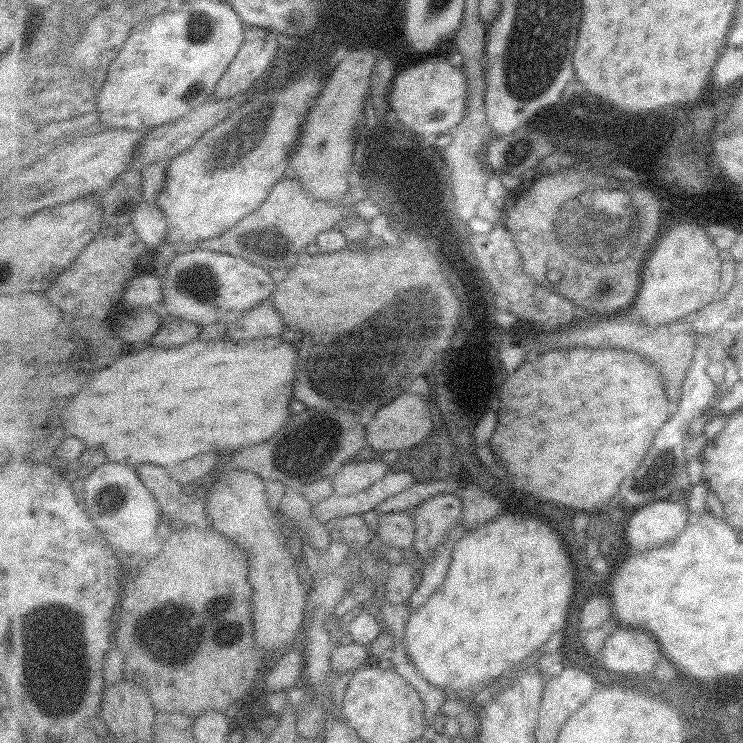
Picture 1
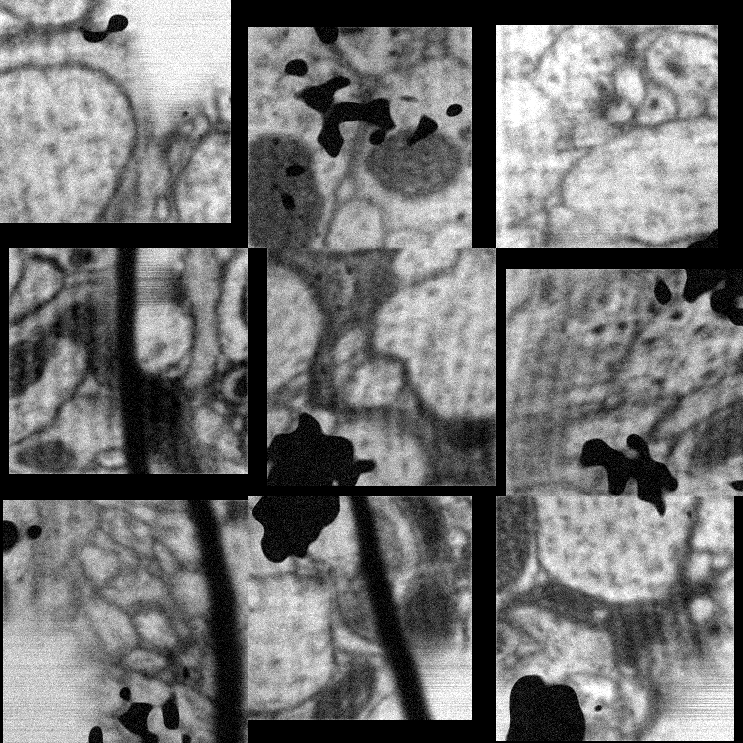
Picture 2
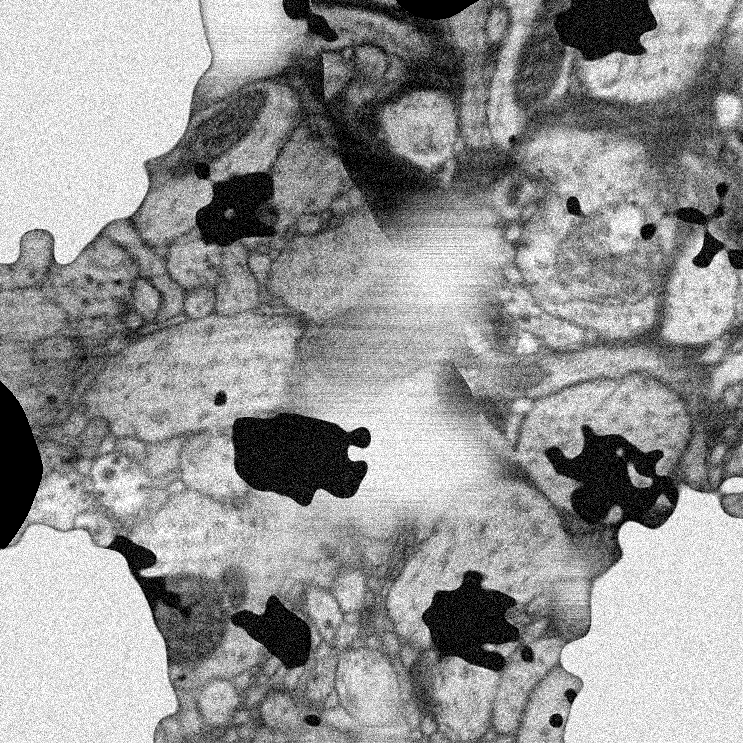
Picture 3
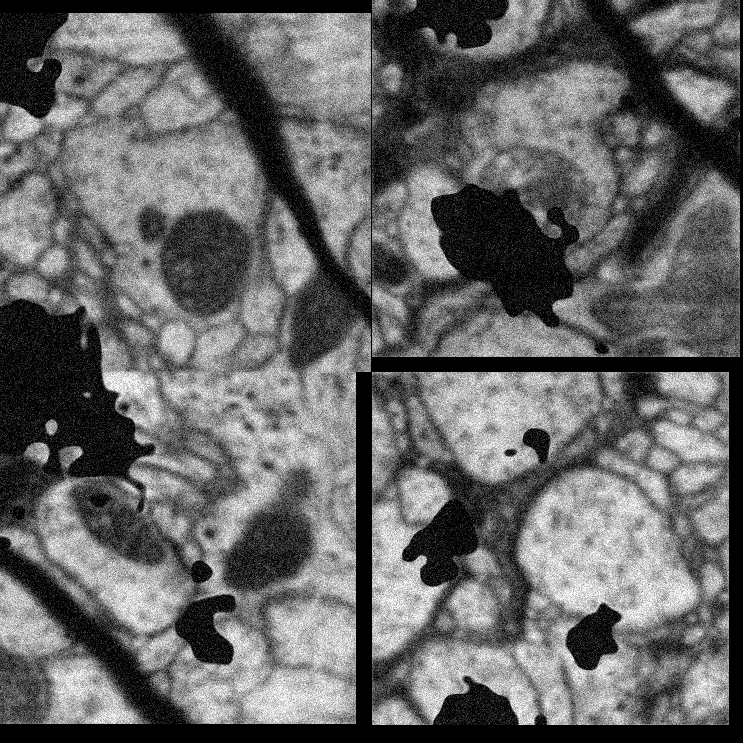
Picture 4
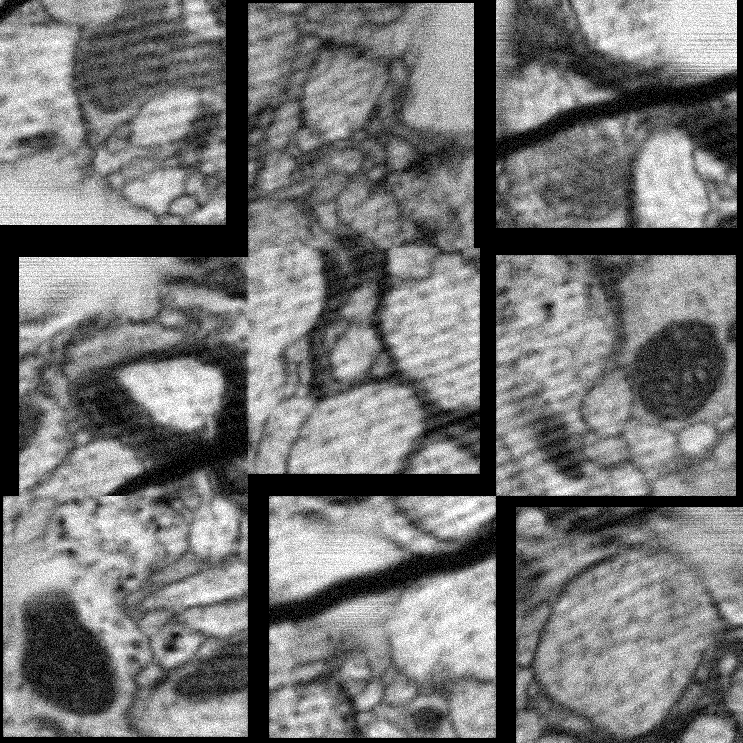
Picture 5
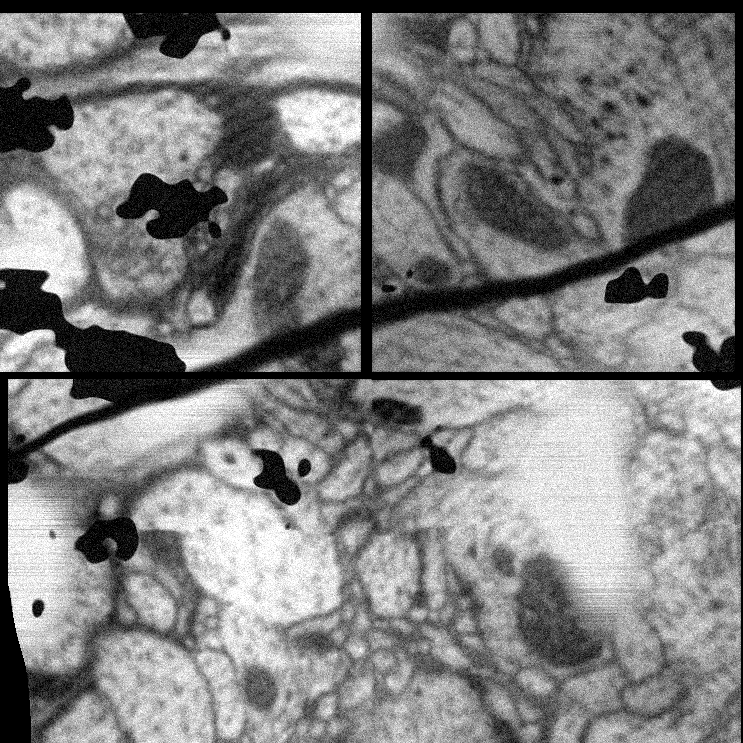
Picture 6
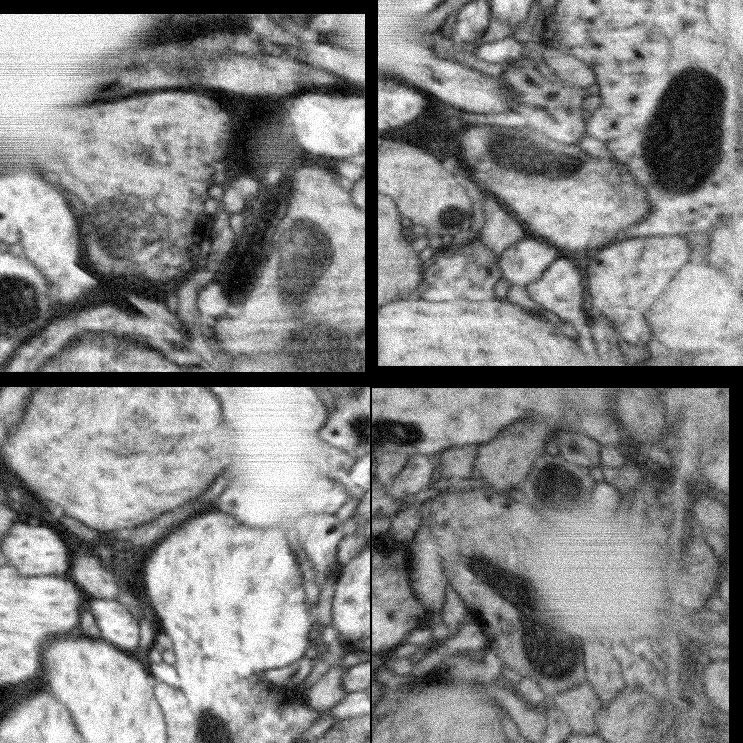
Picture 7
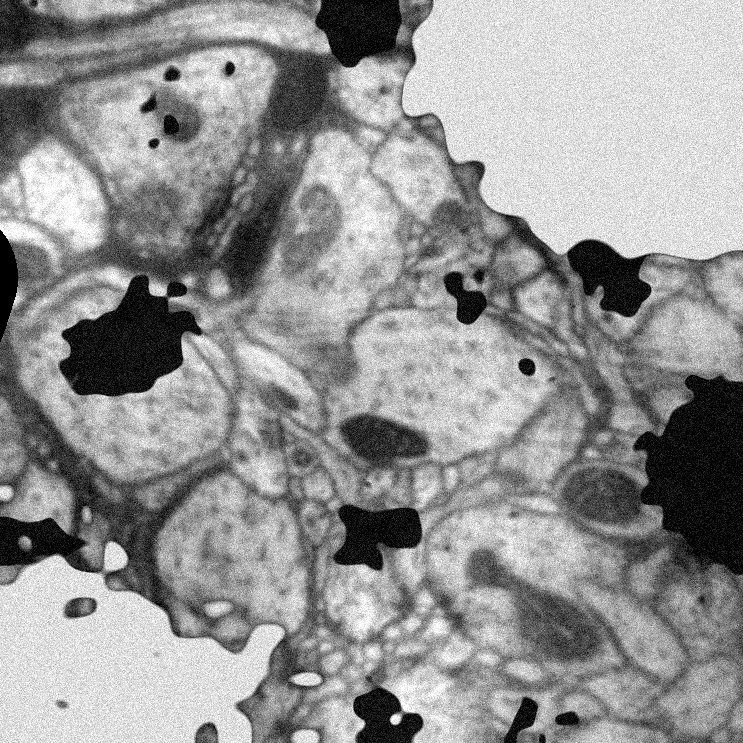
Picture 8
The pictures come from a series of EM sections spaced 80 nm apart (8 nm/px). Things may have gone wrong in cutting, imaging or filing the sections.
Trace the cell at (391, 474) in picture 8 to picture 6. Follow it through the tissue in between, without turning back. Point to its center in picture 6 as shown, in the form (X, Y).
(349, 478)

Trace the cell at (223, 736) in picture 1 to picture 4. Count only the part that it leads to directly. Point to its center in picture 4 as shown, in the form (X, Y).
(176, 341)

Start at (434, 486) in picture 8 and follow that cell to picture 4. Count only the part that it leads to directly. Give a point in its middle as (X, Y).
(62, 112)

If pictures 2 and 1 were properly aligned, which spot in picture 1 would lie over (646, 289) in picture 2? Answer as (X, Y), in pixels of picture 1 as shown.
(122, 15)

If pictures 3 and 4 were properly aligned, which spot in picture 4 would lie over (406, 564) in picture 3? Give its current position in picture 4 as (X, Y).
(685, 560)

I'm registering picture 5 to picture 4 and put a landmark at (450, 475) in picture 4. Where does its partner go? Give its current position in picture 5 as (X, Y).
(674, 725)

